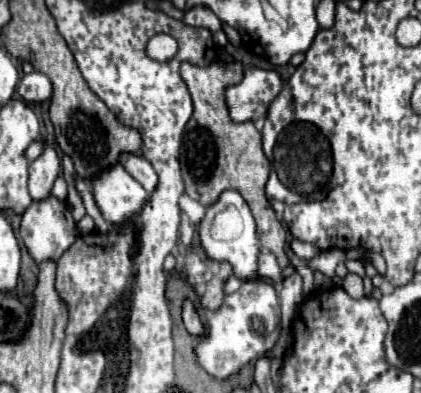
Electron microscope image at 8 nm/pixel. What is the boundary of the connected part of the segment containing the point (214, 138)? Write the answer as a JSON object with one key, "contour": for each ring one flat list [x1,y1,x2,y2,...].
{"contour":[[189,62,181,64,181,78,185,80,189,94,193,98,193,120,195,124,189,124,183,136,183,146,181,146,181,174,185,180,185,192,199,200,203,206,213,204,213,200,217,200,217,196,223,190,237,190,241,192,241,196,245,198,245,202,249,204,255,224,257,224,257,238,261,242,261,246,265,246,269,252,275,254,279,268,287,268,289,266,289,258,285,254,285,236,287,230,285,226,275,218,275,212,265,196,265,182,269,176,269,160,263,154,261,148,261,132,255,128,253,122,243,122,243,124,233,124,233,120,229,118,229,110,225,108,225,96,223,90,229,84,237,84,237,80,241,80,243,76,243,66,239,62,231,62,231,64,209,64,209,66,195,66]]}

